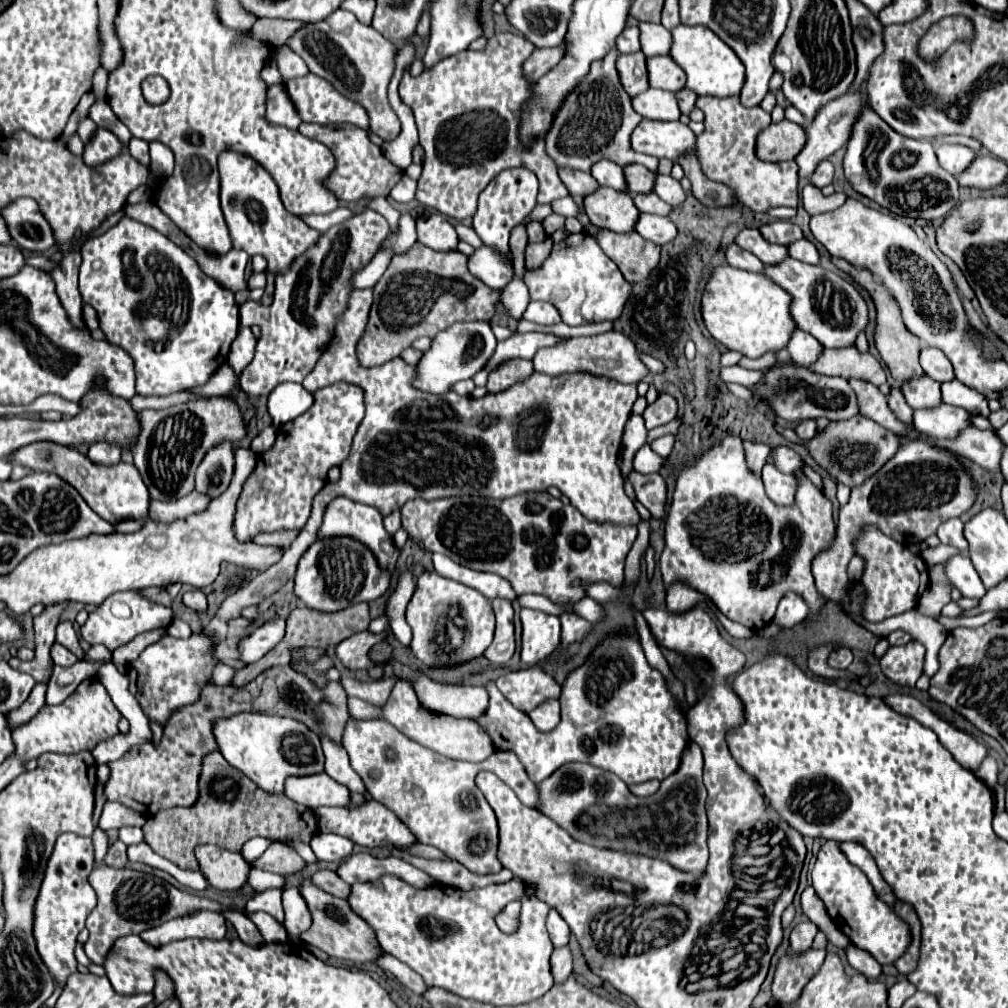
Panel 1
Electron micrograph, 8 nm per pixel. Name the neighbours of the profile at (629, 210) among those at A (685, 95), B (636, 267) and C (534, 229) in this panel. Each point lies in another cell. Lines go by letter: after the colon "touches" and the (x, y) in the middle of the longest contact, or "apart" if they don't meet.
A: apart
B: touches (617, 231)
C: apart

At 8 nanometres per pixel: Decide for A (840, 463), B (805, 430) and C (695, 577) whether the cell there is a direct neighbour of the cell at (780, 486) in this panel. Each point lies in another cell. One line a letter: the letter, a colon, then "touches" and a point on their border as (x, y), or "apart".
A: apart
B: apart
C: touches (775, 501)

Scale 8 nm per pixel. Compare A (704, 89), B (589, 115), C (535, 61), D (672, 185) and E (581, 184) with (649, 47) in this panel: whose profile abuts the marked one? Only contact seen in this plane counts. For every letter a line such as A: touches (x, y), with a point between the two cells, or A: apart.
A: touches (672, 42)
B: apart
C: apart
D: apart
E: apart

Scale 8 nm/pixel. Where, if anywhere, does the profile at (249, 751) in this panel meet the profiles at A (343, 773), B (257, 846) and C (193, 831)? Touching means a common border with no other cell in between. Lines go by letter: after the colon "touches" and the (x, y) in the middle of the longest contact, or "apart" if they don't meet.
A: touches (324, 754)
B: apart
C: touches (246, 776)

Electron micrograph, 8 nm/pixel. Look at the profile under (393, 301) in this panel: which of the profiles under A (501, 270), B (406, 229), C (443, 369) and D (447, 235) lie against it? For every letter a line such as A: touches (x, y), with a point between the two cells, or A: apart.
A: touches (478, 278)
B: touches (406, 250)
C: touches (459, 321)
D: touches (435, 249)

